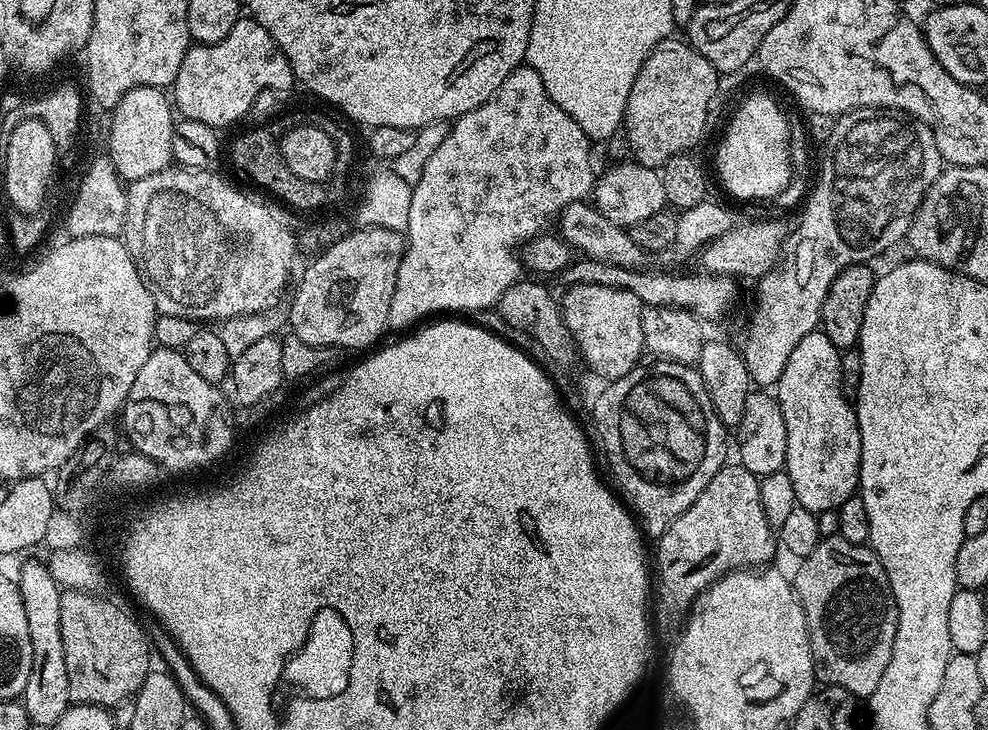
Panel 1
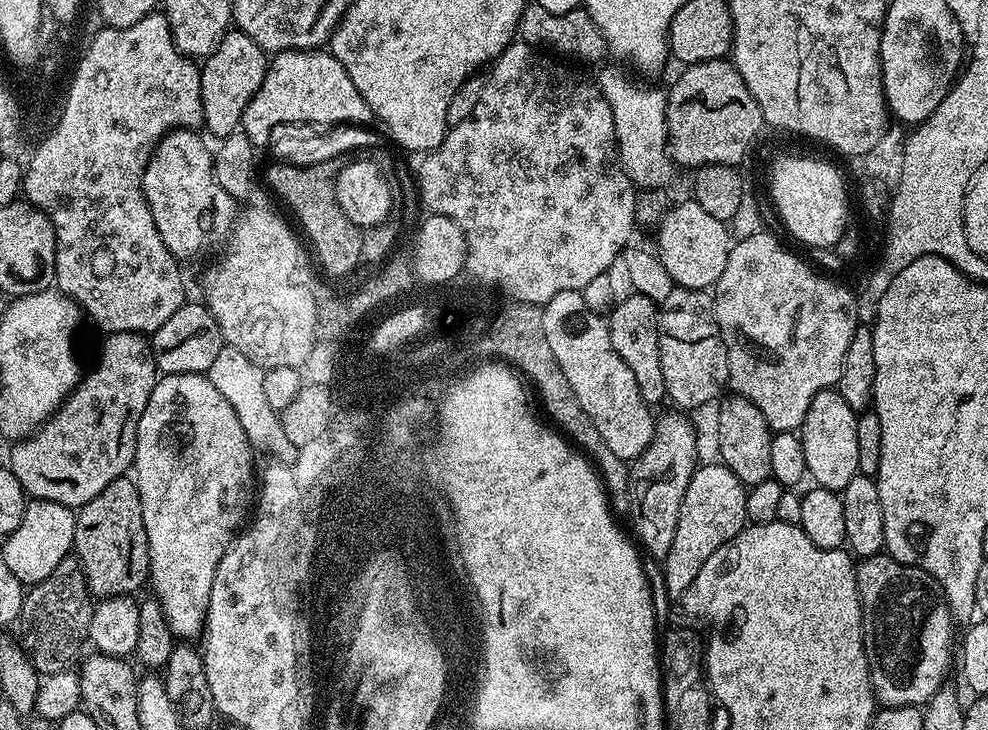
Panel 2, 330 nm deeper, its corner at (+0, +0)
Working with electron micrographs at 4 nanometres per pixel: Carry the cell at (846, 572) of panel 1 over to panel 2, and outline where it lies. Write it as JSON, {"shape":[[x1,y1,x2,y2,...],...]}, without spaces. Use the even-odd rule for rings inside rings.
{"shape":[[881,554,878,556,865,556,856,564,856,581,858,582,858,594,860,595,860,605,864,615,864,649,868,655,868,669,870,670,870,682,876,695,877,701,884,708,911,708,913,706,927,705,928,701,938,694,938,690,945,687,948,676,948,667,954,664,954,640,952,644,952,627,954,621,952,611,948,605,948,599,939,584,931,576,920,568,909,568,906,564,899,564,893,556]]}

